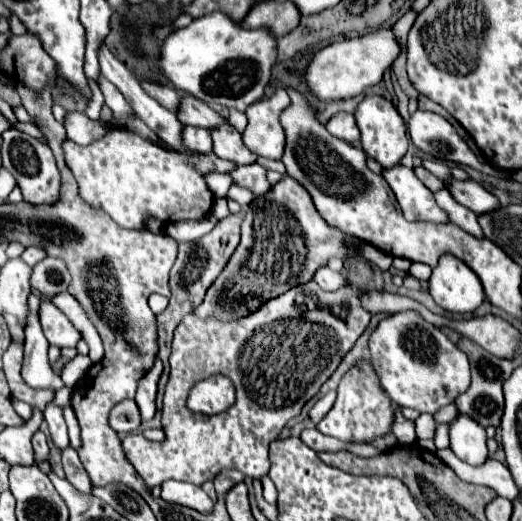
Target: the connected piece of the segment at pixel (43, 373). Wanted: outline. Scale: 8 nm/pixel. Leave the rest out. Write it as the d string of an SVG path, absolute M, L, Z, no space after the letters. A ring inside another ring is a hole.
M29 295L27 299L29 315L25 325L25 361L23 361L23 379L35 389L61 389L63 381L53 373L47 359L47 339L39 323L39 305L41 299Z

